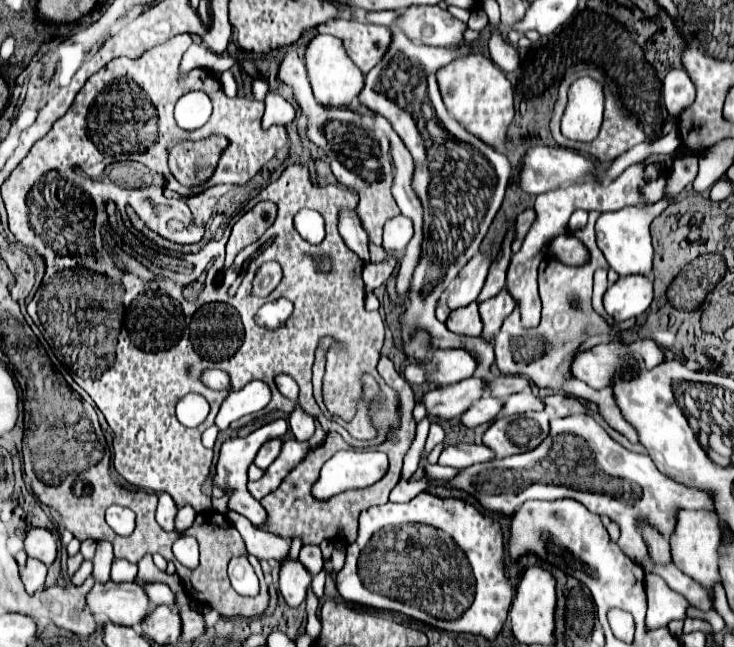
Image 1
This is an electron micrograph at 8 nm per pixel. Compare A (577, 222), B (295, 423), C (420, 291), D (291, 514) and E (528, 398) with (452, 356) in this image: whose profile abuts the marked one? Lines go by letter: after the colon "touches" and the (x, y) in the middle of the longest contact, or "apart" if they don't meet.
A: apart
B: apart
C: touches (464, 350)
D: touches (407, 379)
E: apart

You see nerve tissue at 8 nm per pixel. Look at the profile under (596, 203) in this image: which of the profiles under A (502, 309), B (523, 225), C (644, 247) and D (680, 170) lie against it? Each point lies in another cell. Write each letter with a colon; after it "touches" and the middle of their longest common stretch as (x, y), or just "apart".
A: touches (511, 295)
B: touches (532, 223)
C: touches (632, 205)
D: touches (665, 187)

